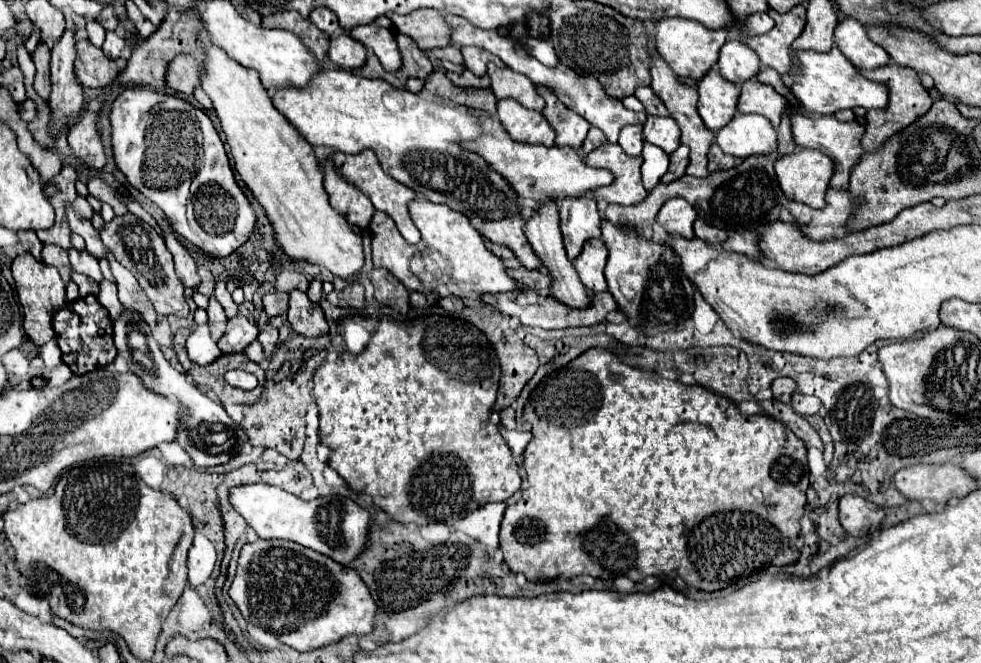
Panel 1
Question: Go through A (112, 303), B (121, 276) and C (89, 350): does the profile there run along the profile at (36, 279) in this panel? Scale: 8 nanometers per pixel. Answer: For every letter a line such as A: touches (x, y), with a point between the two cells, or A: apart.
A: apart
B: apart
C: touches (52, 318)

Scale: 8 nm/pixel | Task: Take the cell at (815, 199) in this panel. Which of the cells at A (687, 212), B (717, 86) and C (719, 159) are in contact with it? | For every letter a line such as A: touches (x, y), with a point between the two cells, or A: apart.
A: apart
B: apart
C: apart

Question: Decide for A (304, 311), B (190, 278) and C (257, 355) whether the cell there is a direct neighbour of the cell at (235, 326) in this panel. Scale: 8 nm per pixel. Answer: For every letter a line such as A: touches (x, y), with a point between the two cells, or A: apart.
A: apart
B: apart
C: touches (249, 344)

